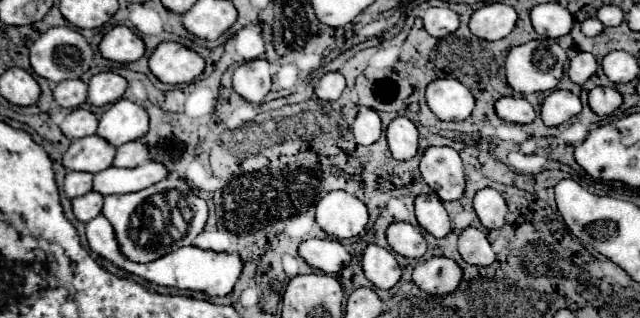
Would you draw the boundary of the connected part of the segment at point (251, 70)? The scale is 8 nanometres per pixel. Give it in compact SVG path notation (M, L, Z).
M254 59L242 63L232 77L234 89L250 103L262 103L266 93L270 91L274 75L274 65L266 59Z

